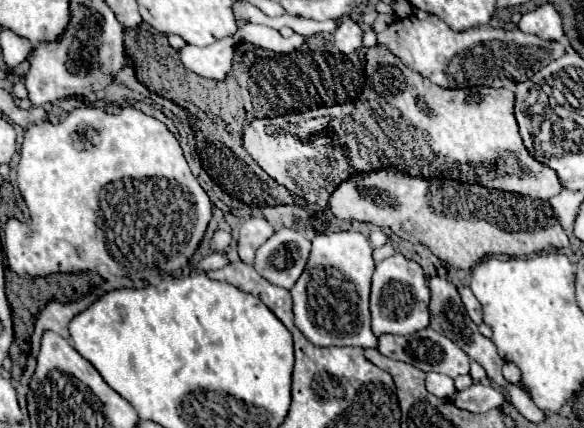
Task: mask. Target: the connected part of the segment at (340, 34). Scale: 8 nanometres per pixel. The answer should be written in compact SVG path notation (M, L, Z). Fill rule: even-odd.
M342 17L338 29L334 31L334 45L338 47L340 53L352 53L362 45L362 29L358 27L356 21L350 17Z

